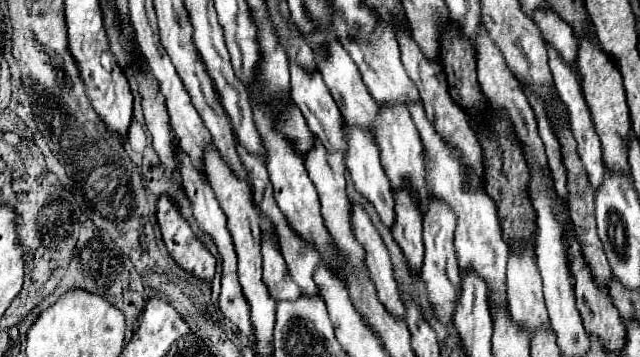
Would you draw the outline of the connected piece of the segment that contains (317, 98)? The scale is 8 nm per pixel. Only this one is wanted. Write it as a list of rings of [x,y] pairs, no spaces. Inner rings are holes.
[[[289,64],[291,66],[291,98],[293,102],[301,108],[309,130],[321,140],[321,144],[329,150],[329,152],[347,152],[347,140],[345,140],[345,130],[343,130],[343,116],[329,92],[329,88],[325,88],[325,82],[321,80],[321,74],[309,74],[307,70],[303,70],[299,64]]]

